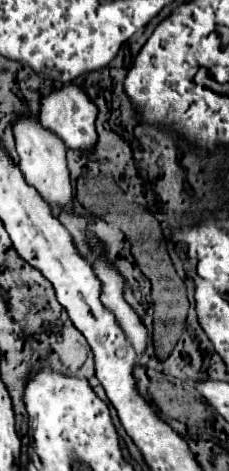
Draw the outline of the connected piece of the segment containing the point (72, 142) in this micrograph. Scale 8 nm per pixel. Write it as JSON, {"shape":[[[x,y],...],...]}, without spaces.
{"shape":[[[65,84],[63,88],[53,90],[51,94],[41,98],[41,110],[39,110],[39,122],[53,130],[67,148],[73,150],[85,150],[89,152],[95,142],[97,142],[97,132],[95,132],[95,120],[97,117],[97,107],[86,95],[86,93],[75,84]]]}

